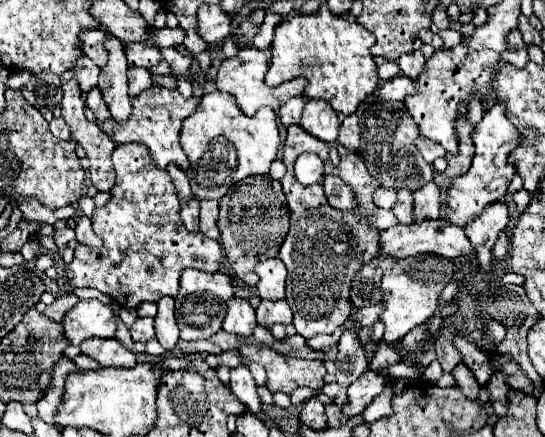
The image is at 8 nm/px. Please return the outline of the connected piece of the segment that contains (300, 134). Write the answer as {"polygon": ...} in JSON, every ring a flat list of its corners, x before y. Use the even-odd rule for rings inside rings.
{"polygon":[[291,125,287,129,287,139,285,139,285,149,283,149,283,163,287,167,287,173,281,179,281,185,283,185,283,193,287,197,287,205,291,213,291,229,279,249,279,259,285,263,287,273,289,273,287,303,293,309,293,327,301,337,309,339,315,333,333,333,337,327,341,327,349,319,349,315,353,313,353,307,361,309,361,307,379,303,381,301,381,287,379,287,381,271,393,267,395,259,393,257,373,259,379,251,379,231,361,225,359,217,353,215,351,211,339,211,339,209,329,207,321,183,313,183,305,187,295,179,293,165,297,157,305,151,319,155,319,159,325,165,325,173,339,175,343,181,347,181,347,185,355,189,359,211,363,215,375,213,377,207,371,195,379,187,379,183,369,175,363,159,357,153,347,151,343,145,339,145,339,141,333,141,333,143,319,141,311,137,309,133,305,133,299,125],[331,147,337,149,339,159,341,159,337,167,331,167,331,161,329,161]]}

